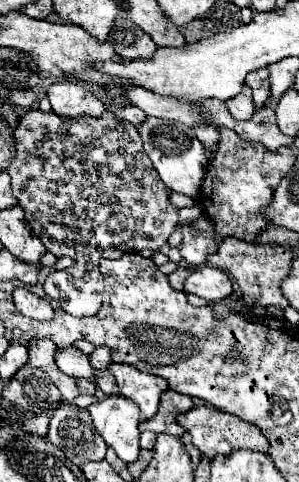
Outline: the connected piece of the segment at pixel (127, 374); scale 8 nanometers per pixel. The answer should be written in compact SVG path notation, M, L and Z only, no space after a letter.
M111 364L109 370L113 372L121 394L131 398L141 408L141 420L145 422L153 418L153 414L157 414L161 394L169 390L169 382L165 382L161 376L141 372L129 364Z

